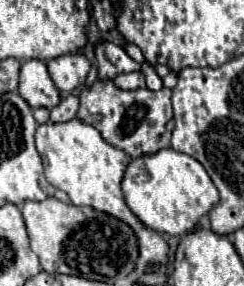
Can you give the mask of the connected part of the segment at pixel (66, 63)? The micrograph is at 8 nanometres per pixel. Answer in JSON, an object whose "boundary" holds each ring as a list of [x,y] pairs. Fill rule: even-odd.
{"boundary":[[[68,53],[48,61],[48,73],[54,85],[64,93],[70,93],[76,87],[82,87],[88,71],[90,71],[90,61],[82,53],[74,53],[74,55]]]}

